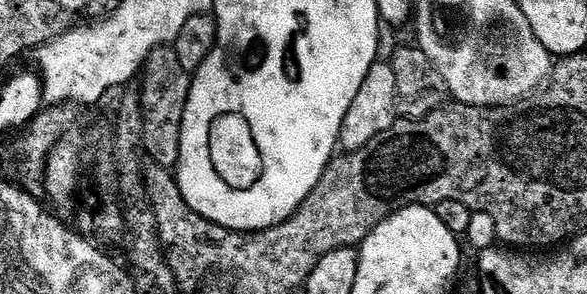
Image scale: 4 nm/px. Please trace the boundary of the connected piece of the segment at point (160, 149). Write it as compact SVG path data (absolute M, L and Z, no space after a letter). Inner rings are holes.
M163 45L160 49L154 49L149 55L145 69L146 72L151 72L147 77L147 86L142 86L141 89L146 119L144 123L146 149L150 160L156 166L171 171L179 164L181 127L193 77L188 70L183 69L178 51L171 45Z

